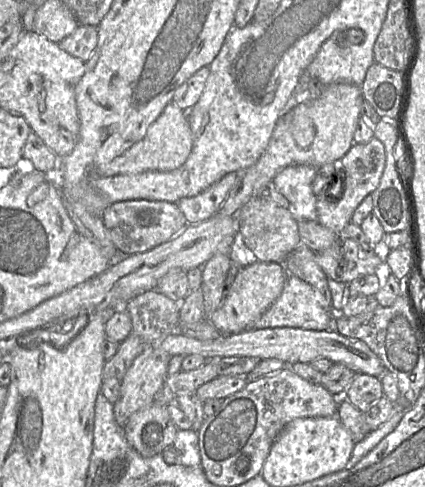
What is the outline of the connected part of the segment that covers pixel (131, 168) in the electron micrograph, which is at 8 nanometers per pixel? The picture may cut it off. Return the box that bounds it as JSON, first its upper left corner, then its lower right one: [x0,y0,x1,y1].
[96,101,193,177]

